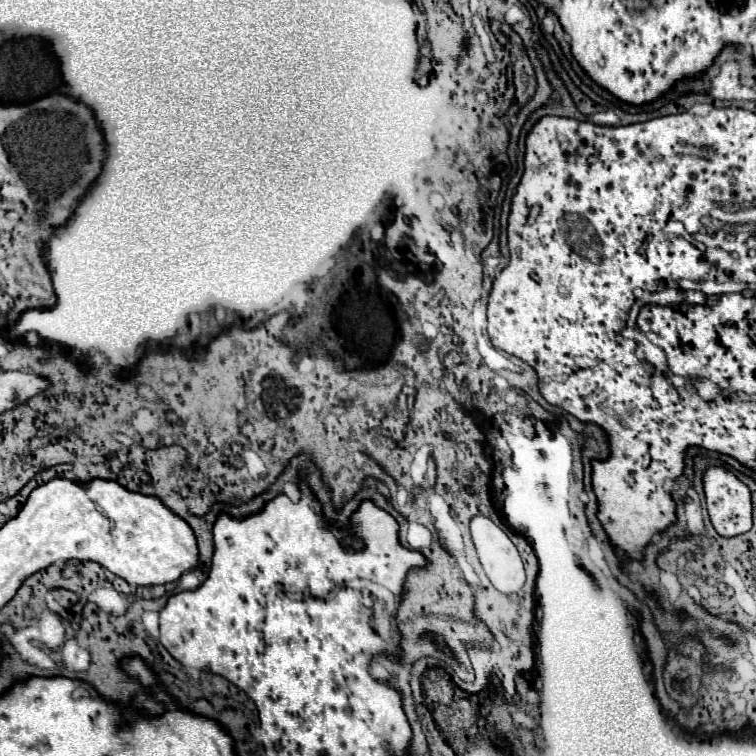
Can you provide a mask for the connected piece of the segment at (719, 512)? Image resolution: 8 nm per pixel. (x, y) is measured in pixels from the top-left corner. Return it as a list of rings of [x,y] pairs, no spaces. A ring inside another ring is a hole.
[[[707,468],[705,478],[707,510],[721,536],[735,536],[749,530],[752,516],[751,492],[735,475],[723,468]]]

